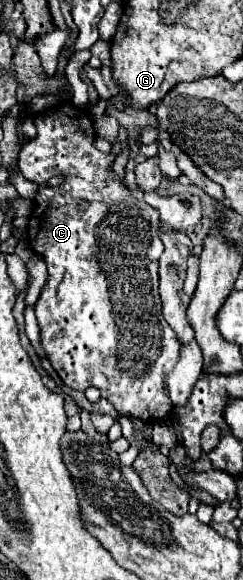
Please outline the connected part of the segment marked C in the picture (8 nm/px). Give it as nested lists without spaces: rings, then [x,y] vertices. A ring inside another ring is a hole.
[[[71,102],[61,104],[54,109],[48,109],[48,111],[42,111],[42,113],[34,114],[33,122],[36,127],[36,137],[26,141],[22,145],[22,151],[20,151],[20,157],[18,157],[18,167],[22,171],[22,175],[30,181],[36,181],[40,185],[38,189],[38,195],[34,199],[36,204],[34,210],[28,217],[28,241],[30,241],[30,247],[32,251],[36,251],[46,267],[48,267],[48,279],[46,279],[46,285],[34,305],[34,313],[36,313],[36,319],[40,323],[40,335],[42,335],[42,345],[48,353],[48,361],[52,363],[52,367],[58,371],[60,379],[72,387],[72,389],[78,389],[78,391],[84,391],[88,387],[96,387],[100,389],[102,397],[108,399],[114,409],[118,413],[124,413],[124,415],[130,415],[134,419],[142,419],[142,421],[156,421],[156,419],[170,419],[172,415],[172,401],[170,401],[170,395],[166,391],[166,375],[170,373],[170,367],[174,367],[174,363],[178,361],[178,347],[180,347],[180,341],[174,333],[174,329],[166,323],[166,319],[162,317],[162,305],[160,305],[160,295],[158,295],[158,257],[162,255],[164,247],[162,247],[162,241],[158,237],[158,227],[160,227],[160,217],[158,217],[158,211],[154,211],[148,203],[144,201],[136,201],[130,193],[130,189],[126,187],[124,179],[122,177],[116,177],[114,171],[110,169],[112,163],[114,163],[114,155],[112,153],[102,153],[94,147],[94,125],[90,123],[90,115],[80,109],[80,107],[72,106]],[[50,177],[62,177],[64,183],[58,185],[58,187],[46,187],[46,181]]]

